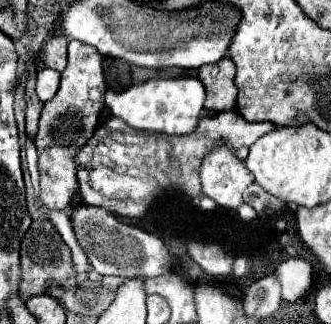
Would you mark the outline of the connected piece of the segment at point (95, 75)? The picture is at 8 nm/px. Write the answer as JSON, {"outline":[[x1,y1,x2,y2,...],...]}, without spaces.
{"outline":[[69,42,67,68,61,72,61,84,57,94,45,102,39,118,39,130,35,136,39,152,39,186,41,202,49,210,65,210,73,196,77,194,77,152,89,142,99,126,99,116,105,106,105,76,103,76,103,56,83,42]]}

